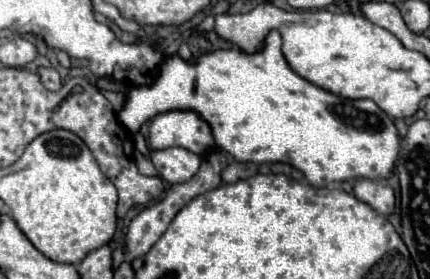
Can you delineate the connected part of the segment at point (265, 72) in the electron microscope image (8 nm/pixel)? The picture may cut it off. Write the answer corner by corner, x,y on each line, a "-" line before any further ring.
274,30
266,40
266,48
258,54
244,54
238,48
230,48
202,54
198,62
184,62
178,54
174,54
164,60
160,76
152,82
152,86
130,88
126,106
120,112
120,120
132,134
136,134
146,120
160,112
176,108
196,110
214,130
216,144
230,152
238,162
288,162
298,168
316,188
326,186
326,182
346,182
358,178
388,180
400,152
400,138
394,120
372,100
346,100
300,78
288,66
280,46
282,38

